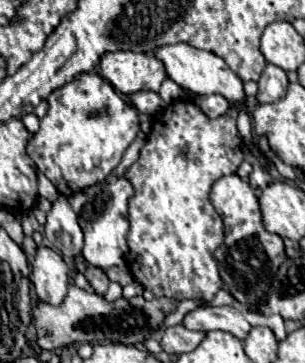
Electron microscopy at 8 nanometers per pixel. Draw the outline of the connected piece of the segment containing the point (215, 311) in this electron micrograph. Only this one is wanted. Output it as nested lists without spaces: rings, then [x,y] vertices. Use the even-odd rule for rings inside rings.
[[[231,306],[221,308],[197,308],[193,312],[187,312],[183,318],[183,326],[189,330],[209,332],[209,330],[223,330],[231,332],[237,338],[245,338],[251,330],[251,324],[245,320],[245,316]]]

